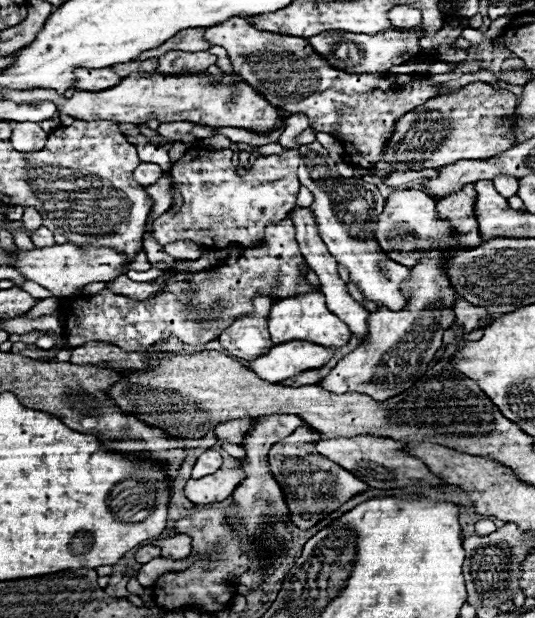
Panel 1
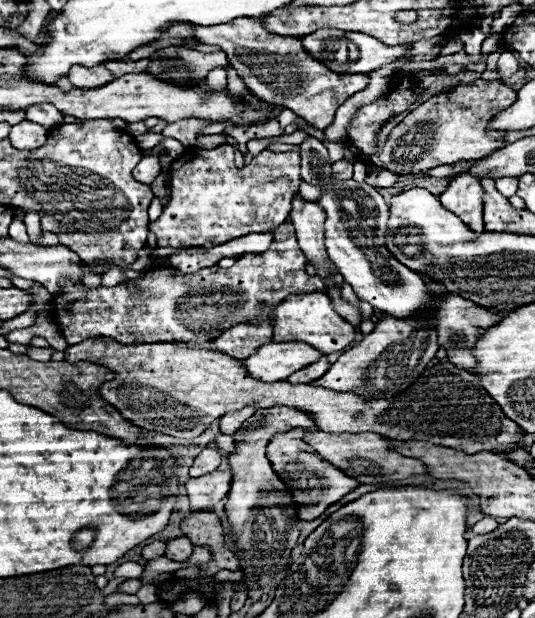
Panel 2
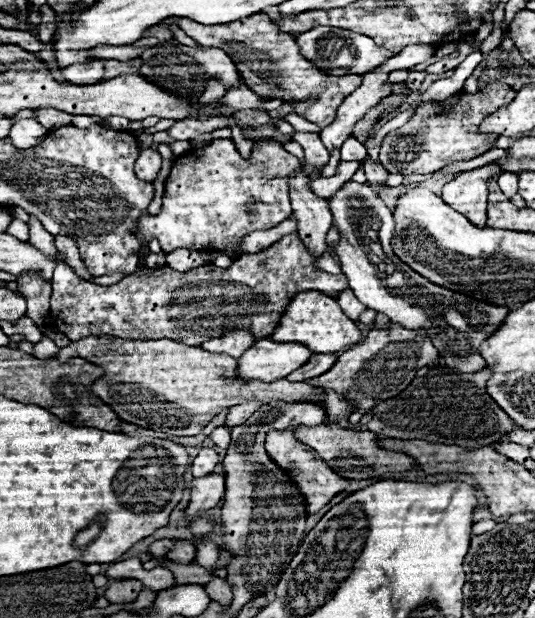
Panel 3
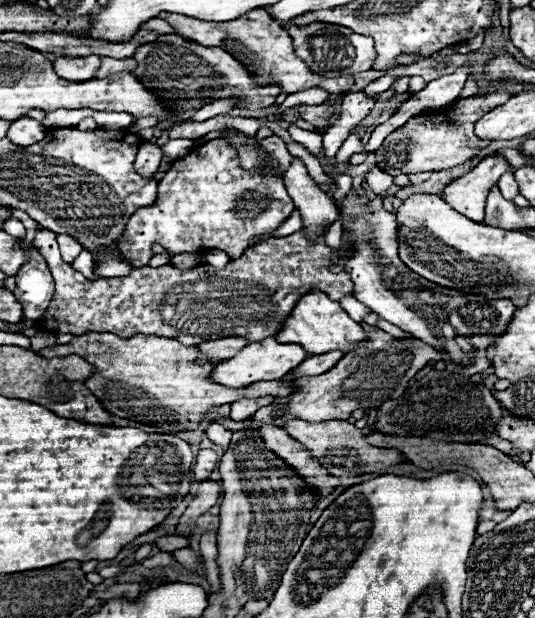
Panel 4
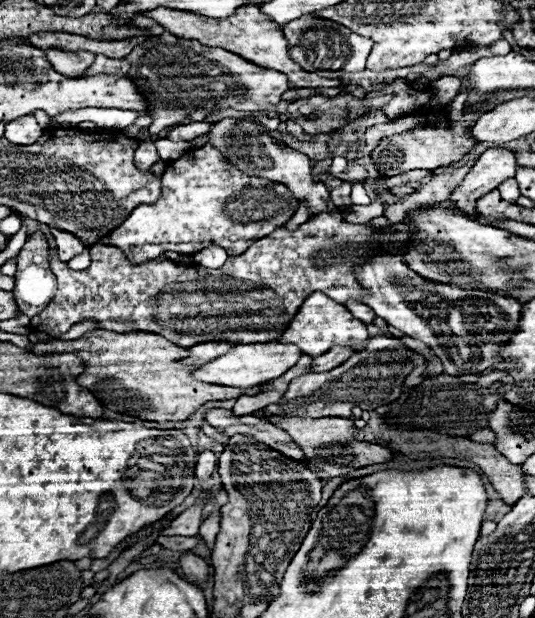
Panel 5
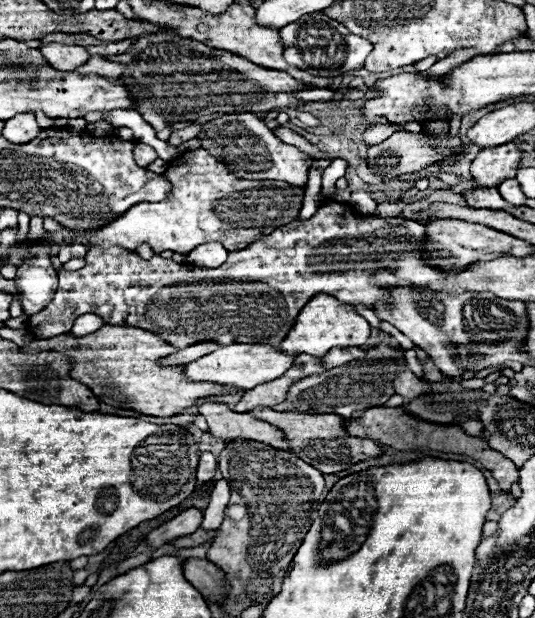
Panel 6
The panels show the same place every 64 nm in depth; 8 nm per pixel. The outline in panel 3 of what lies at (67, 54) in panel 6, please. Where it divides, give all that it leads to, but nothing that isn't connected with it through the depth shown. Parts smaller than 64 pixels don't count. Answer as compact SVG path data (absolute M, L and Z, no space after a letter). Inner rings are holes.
M92 58L92 62L84 62L84 64L76 64L76 66L66 66L66 68L60 68L60 74L70 84L94 84L94 82L102 80L104 60Z

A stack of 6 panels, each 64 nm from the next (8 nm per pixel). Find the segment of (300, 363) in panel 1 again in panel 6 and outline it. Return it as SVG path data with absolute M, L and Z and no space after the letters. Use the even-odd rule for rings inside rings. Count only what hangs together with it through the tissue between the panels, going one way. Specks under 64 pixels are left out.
M230 344L230 346L220 346L212 354L206 354L204 358L198 358L194 362L184 364L184 376L190 382L212 382L220 386L236 386L250 390L258 384L270 382L280 378L290 366L294 358L284 354L276 346L260 346L260 344Z

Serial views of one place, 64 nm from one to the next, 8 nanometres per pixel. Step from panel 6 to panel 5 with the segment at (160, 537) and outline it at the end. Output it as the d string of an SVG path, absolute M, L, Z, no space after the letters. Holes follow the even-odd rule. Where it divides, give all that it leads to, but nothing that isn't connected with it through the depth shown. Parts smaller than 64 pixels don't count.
M188 508L184 510L176 520L172 520L172 524L168 528L164 528L160 532L160 536L196 536L198 528L202 524L202 510L194 510Z

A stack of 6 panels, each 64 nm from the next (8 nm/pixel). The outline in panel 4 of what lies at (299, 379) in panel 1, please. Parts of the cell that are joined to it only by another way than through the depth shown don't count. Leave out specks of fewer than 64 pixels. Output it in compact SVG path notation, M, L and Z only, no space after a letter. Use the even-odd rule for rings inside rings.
M332 350L332 354L320 354L320 356L310 356L306 358L296 370L294 370L294 378L300 376L318 376L324 374L326 370L330 370L332 366L336 366L336 362L340 362L340 358L344 358L346 352L342 350Z

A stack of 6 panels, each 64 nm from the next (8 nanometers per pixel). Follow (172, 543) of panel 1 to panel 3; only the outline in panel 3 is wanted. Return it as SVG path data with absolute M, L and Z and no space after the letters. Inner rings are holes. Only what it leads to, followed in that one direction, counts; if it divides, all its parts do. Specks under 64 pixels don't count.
M178 542L166 556L178 564L192 564L194 562L194 546L190 542Z

